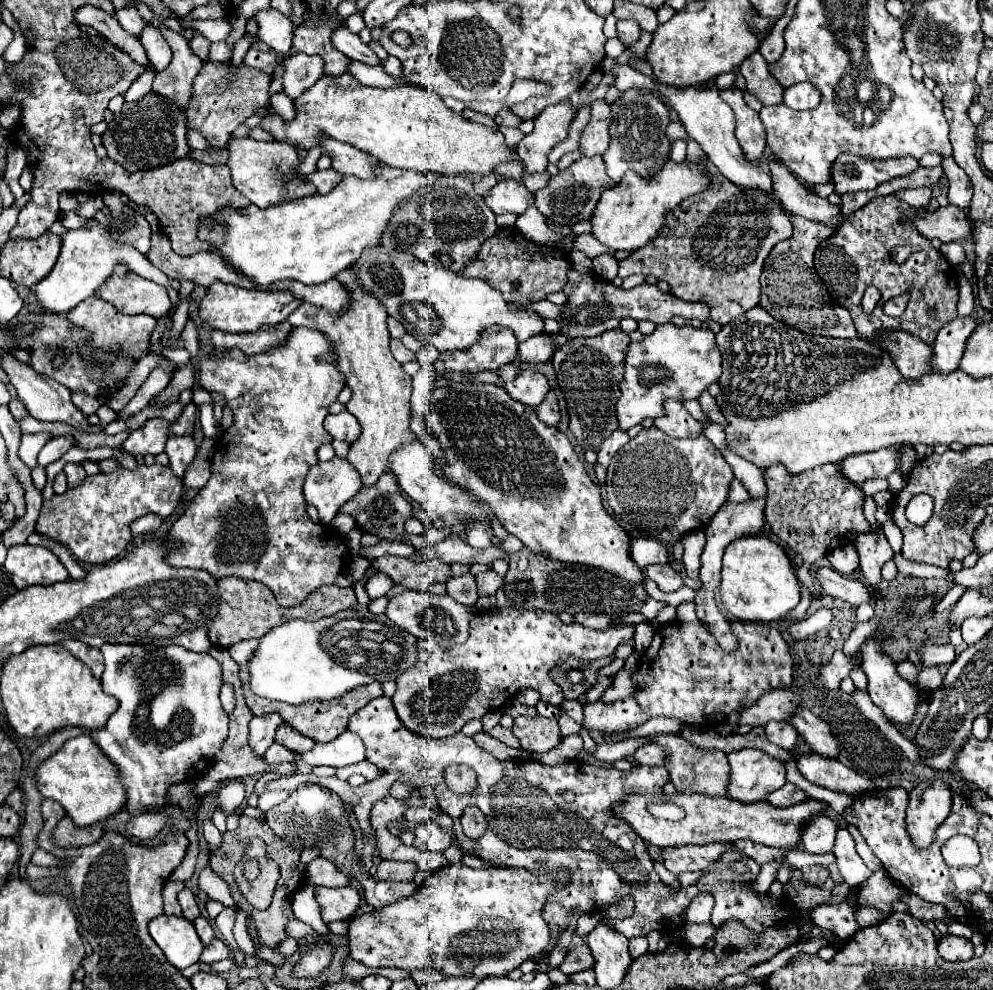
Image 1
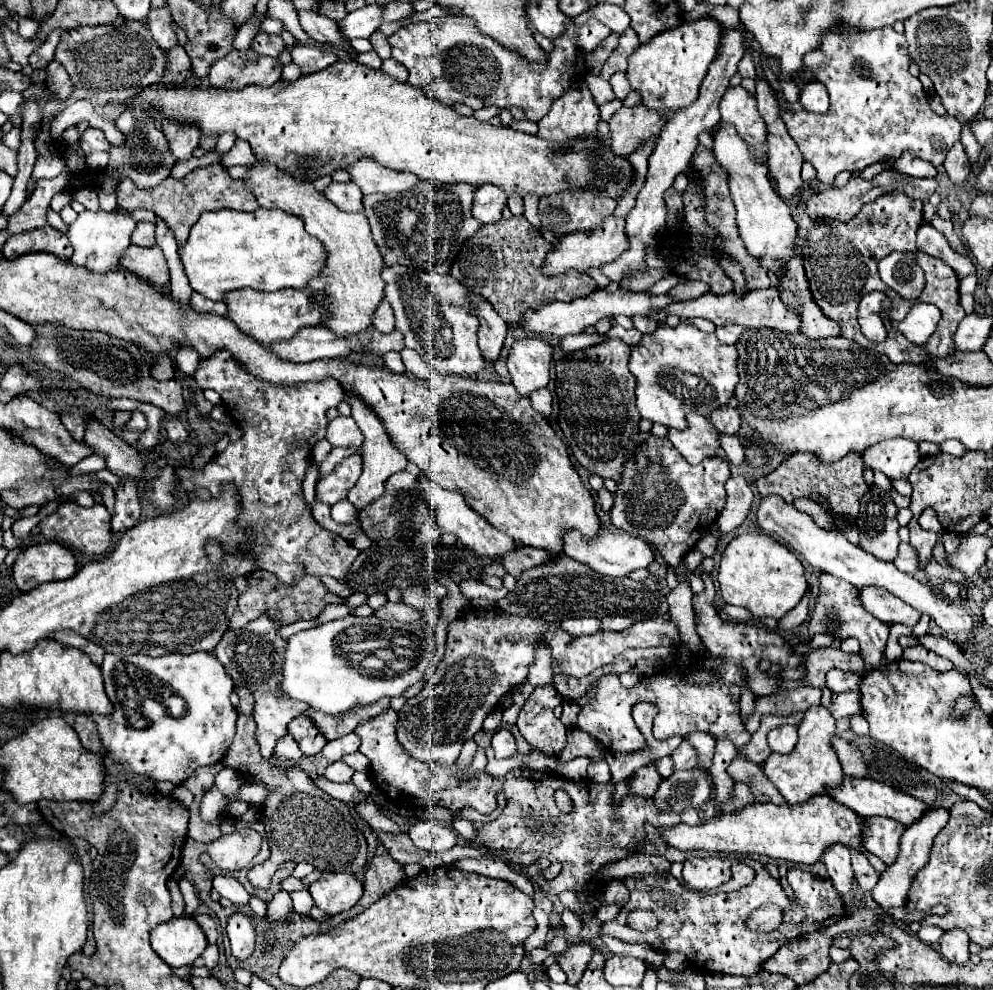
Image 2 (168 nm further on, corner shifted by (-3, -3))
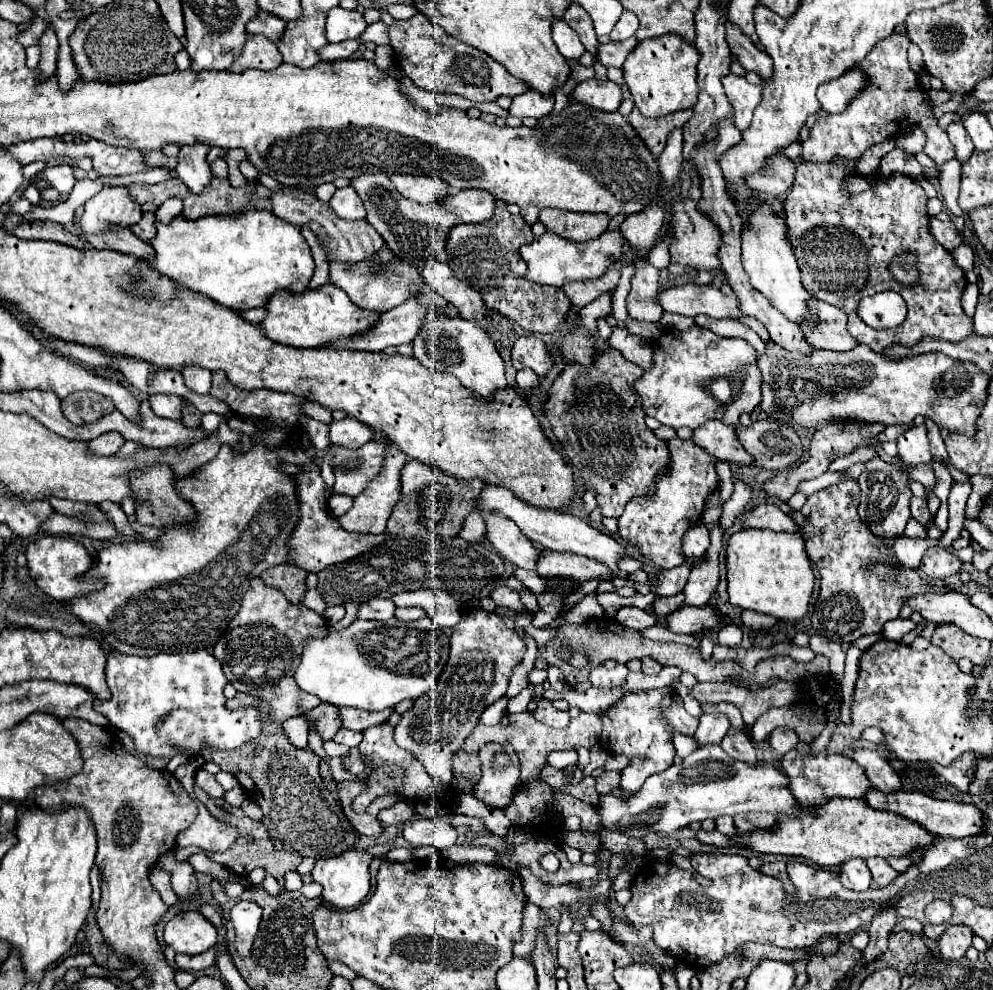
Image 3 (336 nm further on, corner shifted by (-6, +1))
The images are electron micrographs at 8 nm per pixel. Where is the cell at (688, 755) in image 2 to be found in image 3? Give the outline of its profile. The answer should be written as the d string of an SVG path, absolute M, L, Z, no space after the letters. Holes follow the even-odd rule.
M703 714L699 720L699 728L695 732L695 740L701 746L719 744L729 728L731 728L731 722L729 718L725 718L725 714Z

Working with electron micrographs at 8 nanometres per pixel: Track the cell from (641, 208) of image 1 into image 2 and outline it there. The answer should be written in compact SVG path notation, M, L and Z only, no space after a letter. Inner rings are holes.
M610 214L606 220L602 220L600 226L596 226L592 230L566 234L558 244L554 244L554 252L546 256L544 272L546 274L560 274L560 272L566 272L568 268L576 268L578 272L584 272L590 266L598 268L602 264L614 262L620 254L624 254L628 250L628 244L630 244L624 226L626 226L624 218L614 218L614 214Z

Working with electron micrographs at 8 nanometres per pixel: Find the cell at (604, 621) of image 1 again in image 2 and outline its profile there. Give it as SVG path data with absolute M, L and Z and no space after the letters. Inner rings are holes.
M608 616L608 618L602 618L602 630L616 630L616 632L620 632L620 630L628 628L632 622L634 620L626 618L626 616Z

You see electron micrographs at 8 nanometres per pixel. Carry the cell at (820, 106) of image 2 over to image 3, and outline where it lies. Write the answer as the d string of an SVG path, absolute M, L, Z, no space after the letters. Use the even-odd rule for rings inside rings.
M847 70L837 80L821 84L817 98L825 112L839 114L867 88L867 84L869 82L865 82L865 74L861 70Z

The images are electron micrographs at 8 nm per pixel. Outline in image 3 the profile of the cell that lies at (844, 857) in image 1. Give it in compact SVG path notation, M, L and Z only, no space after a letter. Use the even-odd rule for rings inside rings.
M869 858L867 862L871 874L873 874L873 882L879 886L887 886L893 882L893 878L897 876L897 872L887 864L887 860L883 858Z

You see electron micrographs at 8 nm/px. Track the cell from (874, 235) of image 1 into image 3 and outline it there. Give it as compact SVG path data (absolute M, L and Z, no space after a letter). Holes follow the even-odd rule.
M803 162L797 166L795 184L785 200L785 222L787 222L787 240L793 248L797 264L801 268L801 278L805 282L805 290L813 294L813 298L833 304L849 314L849 332L859 344L869 346L873 352L883 352L891 344L915 346L923 336L935 336L949 342L961 342L973 330L973 320L961 308L961 294L965 288L963 270L953 262L953 256L933 238L929 232L929 214L927 214L927 196L921 186L917 186L905 174L891 174L881 178L879 170L871 174L861 174L853 166L845 162ZM849 176L867 178L873 186L861 194L847 194L843 184ZM901 254L913 254L917 260L919 282L917 284L901 284L897 278L891 278L889 266ZM893 290L899 292L907 304L907 318L901 326L891 330L873 330L869 328L855 312L857 304L865 296L875 296L879 292Z

